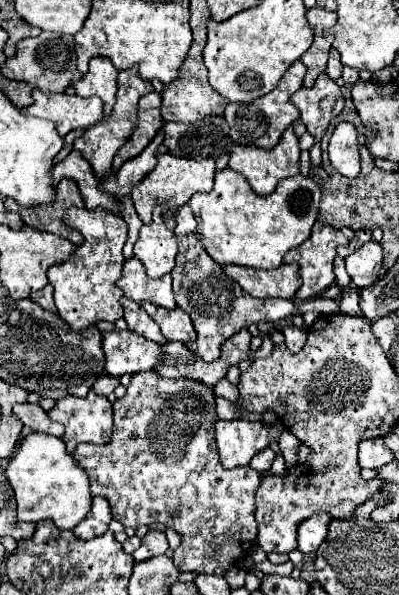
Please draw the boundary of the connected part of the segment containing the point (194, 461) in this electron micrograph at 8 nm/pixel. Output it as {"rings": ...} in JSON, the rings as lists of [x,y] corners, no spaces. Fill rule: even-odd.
{"rings":[[[139,372],[131,376],[131,384],[127,386],[127,394],[123,398],[117,398],[112,404],[113,408],[113,434],[109,444],[103,446],[95,446],[95,444],[79,444],[73,458],[81,464],[81,468],[85,468],[85,472],[89,474],[91,480],[91,496],[103,496],[109,500],[111,504],[111,512],[113,518],[119,520],[123,526],[141,526],[141,524],[153,524],[153,522],[163,522],[165,526],[177,530],[181,534],[181,544],[175,549],[173,554],[173,562],[177,568],[181,568],[181,572],[205,572],[205,574],[215,574],[215,576],[225,576],[225,572],[231,568],[233,562],[239,562],[243,558],[247,558],[251,554],[251,548],[257,546],[257,522],[255,522],[255,490],[261,484],[261,478],[265,476],[263,472],[255,472],[251,466],[239,466],[233,470],[225,470],[219,462],[219,454],[217,454],[217,446],[215,446],[215,432],[213,432],[213,424],[217,422],[217,414],[215,414],[215,394],[211,386],[205,386],[197,380],[189,380],[189,378],[179,378],[179,380],[171,380],[171,378],[161,378],[157,372]],[[173,512],[179,512],[177,518],[171,518]]]}

